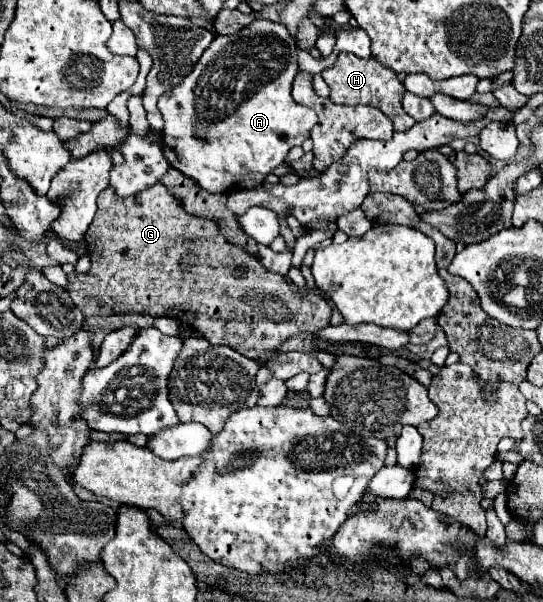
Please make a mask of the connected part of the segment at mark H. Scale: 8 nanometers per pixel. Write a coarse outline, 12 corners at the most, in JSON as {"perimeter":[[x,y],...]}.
{"perimeter":[[339,52],[321,76],[331,100],[367,104],[393,118],[395,132],[415,124],[401,108],[395,70],[377,58]]}

